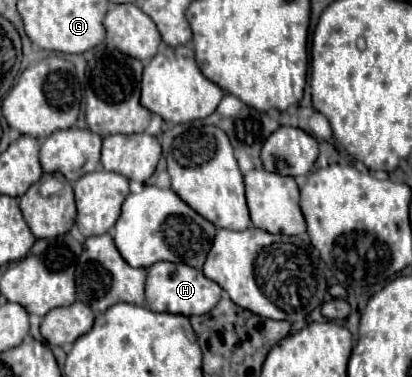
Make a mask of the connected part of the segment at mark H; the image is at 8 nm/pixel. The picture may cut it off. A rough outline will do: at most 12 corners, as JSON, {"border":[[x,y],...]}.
{"border":[[187,264],[147,270],[153,312],[207,314],[221,286]]}

